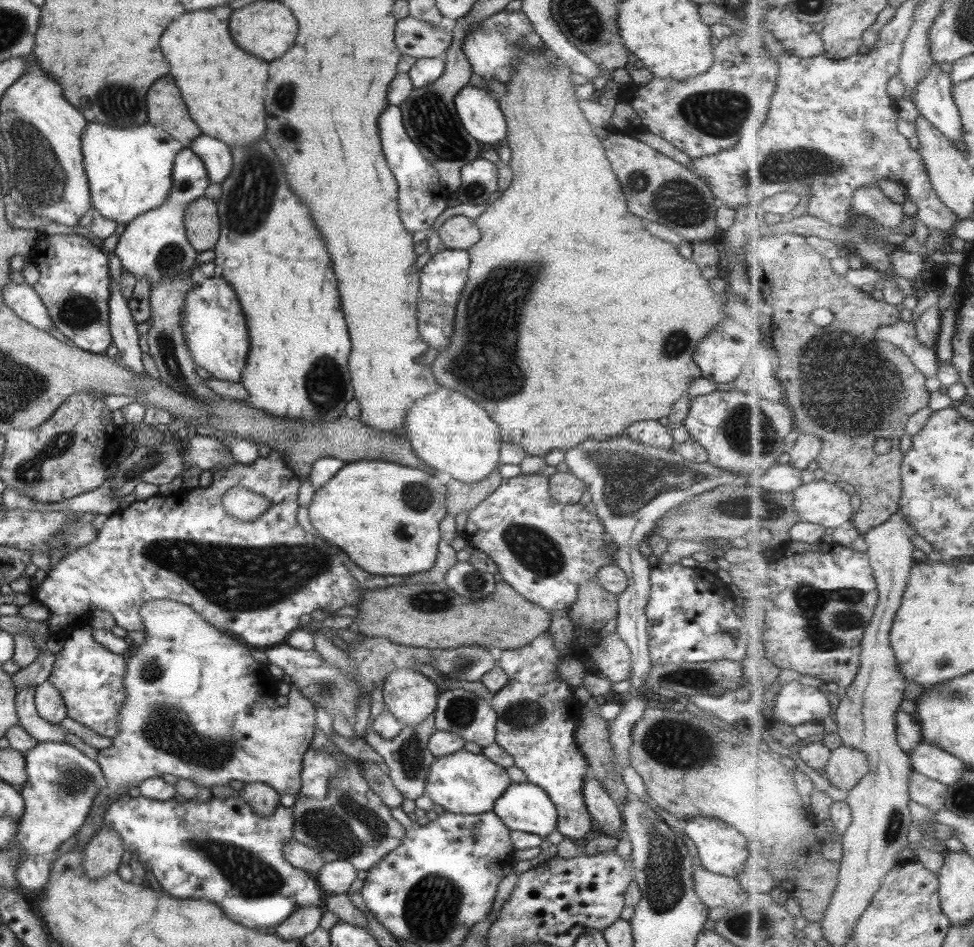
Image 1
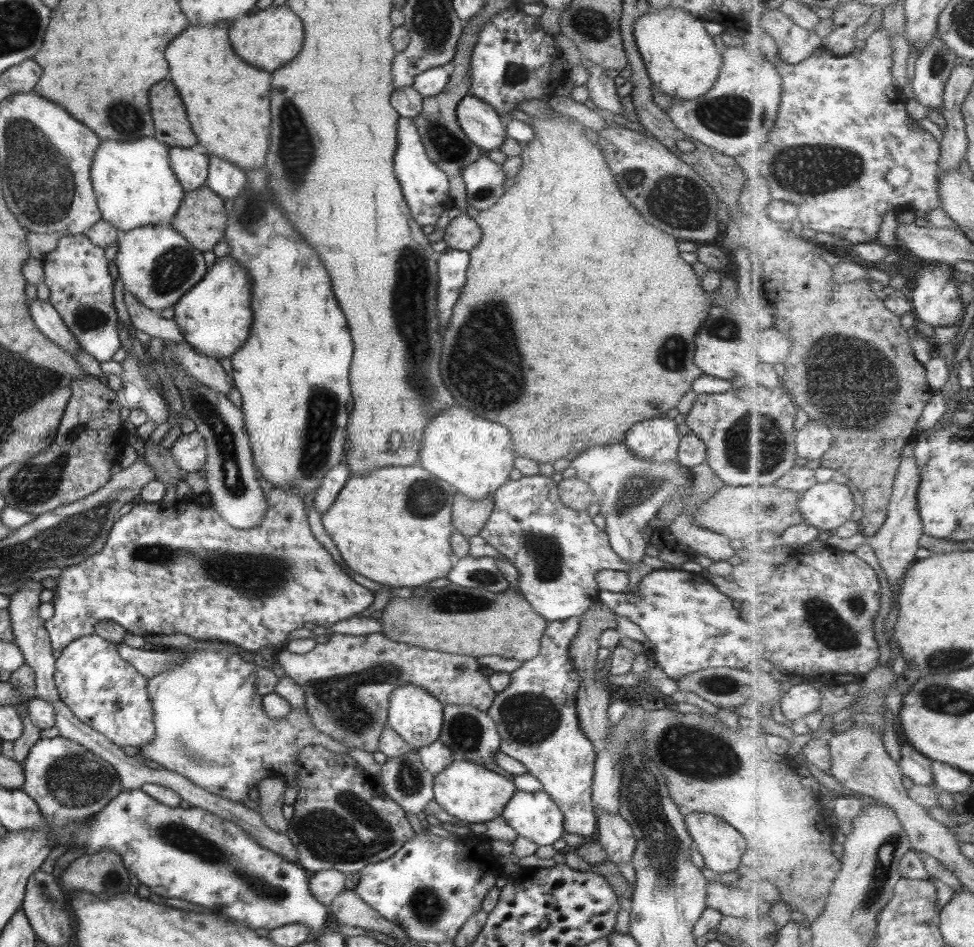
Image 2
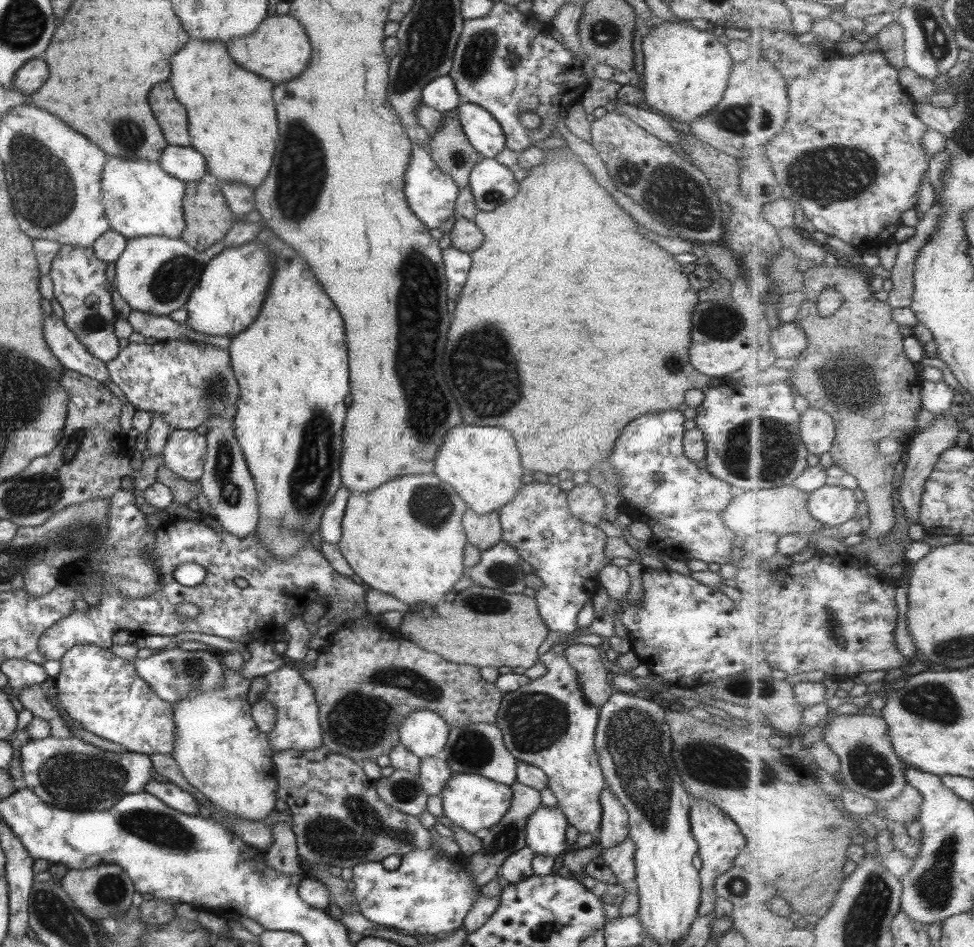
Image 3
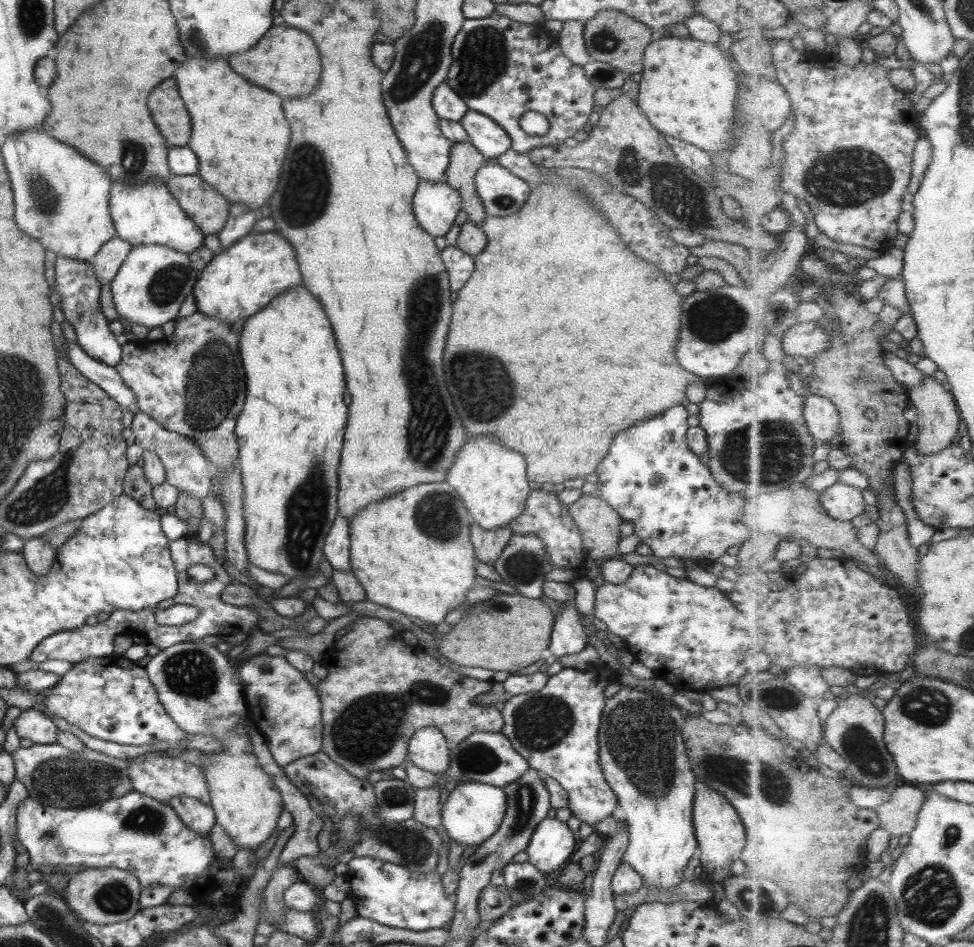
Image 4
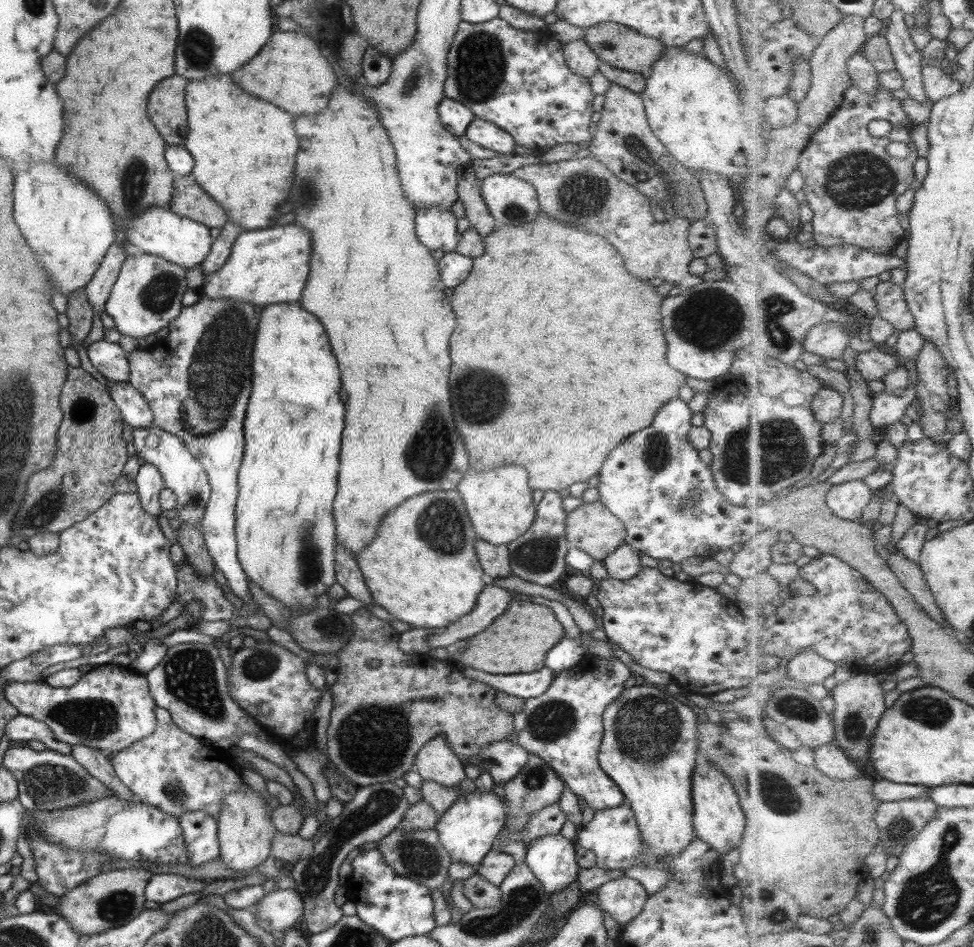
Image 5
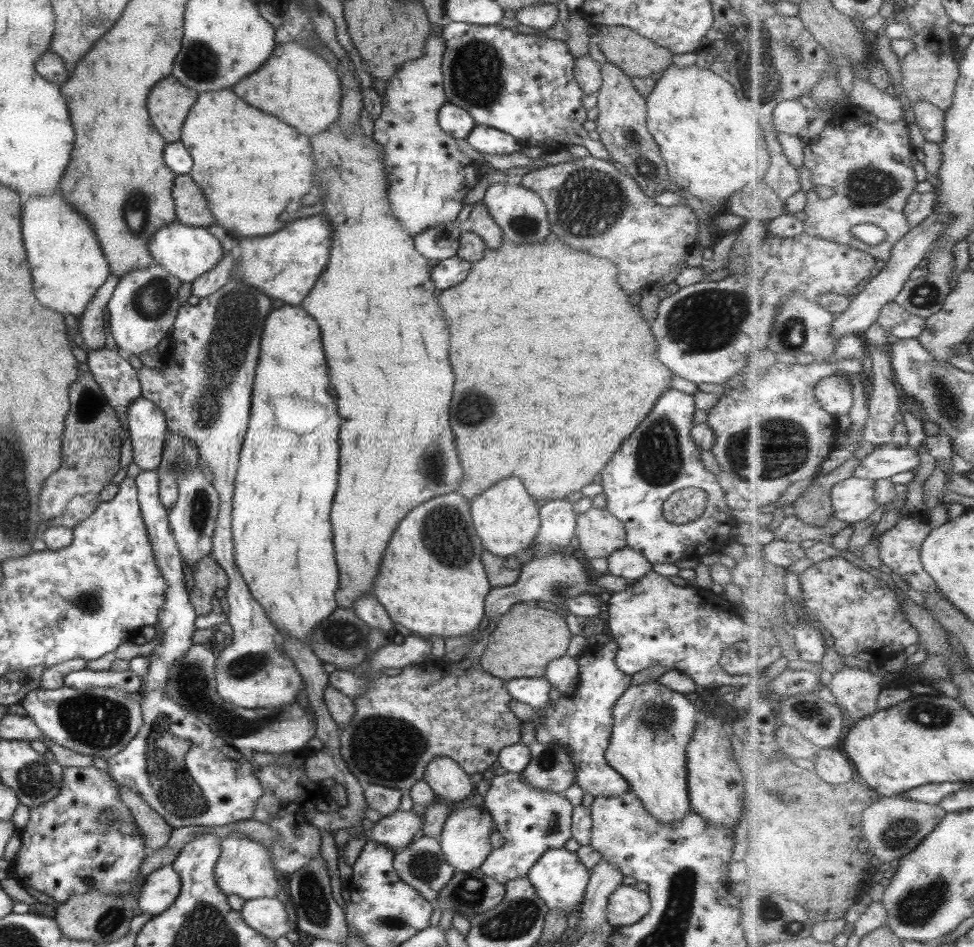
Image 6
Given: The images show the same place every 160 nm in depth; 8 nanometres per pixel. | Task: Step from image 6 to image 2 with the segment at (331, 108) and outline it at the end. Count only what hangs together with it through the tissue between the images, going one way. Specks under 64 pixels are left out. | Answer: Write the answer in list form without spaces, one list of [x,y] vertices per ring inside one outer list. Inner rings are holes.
[[[269,6],[265,10],[253,12],[244,17],[233,19],[228,31],[228,40],[234,53],[249,62],[251,66],[257,66],[261,70],[273,72],[277,66],[283,66],[297,54],[303,42],[303,30],[299,18],[285,6]]]

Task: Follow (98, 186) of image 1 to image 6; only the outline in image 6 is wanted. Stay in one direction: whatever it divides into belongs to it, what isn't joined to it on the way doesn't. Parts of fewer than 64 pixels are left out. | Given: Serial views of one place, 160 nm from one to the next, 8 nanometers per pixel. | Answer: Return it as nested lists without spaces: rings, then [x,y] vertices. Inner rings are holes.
[[[177,221],[155,230],[149,238],[147,250],[157,264],[182,283],[190,283],[201,273],[207,272],[224,253],[206,227],[184,225]]]

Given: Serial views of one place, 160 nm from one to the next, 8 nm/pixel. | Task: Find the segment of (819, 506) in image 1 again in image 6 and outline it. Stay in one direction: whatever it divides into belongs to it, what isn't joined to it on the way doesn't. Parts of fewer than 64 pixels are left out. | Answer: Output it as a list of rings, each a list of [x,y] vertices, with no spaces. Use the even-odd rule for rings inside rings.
[[[851,477],[838,483],[832,491],[836,519],[848,524],[864,521],[879,507],[876,481]]]

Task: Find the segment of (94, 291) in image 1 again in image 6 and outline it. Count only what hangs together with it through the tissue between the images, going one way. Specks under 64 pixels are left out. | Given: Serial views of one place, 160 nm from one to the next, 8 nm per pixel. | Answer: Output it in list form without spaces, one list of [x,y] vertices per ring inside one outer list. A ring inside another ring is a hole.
[[[105,347],[87,350],[86,364],[109,406],[117,412],[122,441],[126,430],[125,409],[140,396],[136,370],[116,351]]]

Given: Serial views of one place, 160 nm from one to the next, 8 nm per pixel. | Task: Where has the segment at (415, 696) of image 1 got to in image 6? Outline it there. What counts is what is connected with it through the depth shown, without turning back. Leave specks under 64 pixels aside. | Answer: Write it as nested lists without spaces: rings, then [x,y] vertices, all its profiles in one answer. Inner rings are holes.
[[[444,756],[427,761],[422,779],[435,795],[451,799],[452,802],[463,800],[476,787],[469,781],[469,775],[452,758]]]

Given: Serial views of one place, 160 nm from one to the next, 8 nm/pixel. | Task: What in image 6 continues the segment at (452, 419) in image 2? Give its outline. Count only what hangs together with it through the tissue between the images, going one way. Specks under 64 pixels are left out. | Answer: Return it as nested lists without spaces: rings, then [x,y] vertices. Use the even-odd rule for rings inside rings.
[[[505,478],[495,482],[491,488],[485,488],[470,498],[469,513],[475,534],[482,546],[491,554],[504,557],[519,555],[534,539],[539,530],[539,514],[535,500],[527,494],[519,478]]]

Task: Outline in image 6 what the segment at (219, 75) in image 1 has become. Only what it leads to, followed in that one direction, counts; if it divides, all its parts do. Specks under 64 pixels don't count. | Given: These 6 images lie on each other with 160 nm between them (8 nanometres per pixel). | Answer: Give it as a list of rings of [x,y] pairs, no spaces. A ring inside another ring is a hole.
[[[229,87],[198,93],[180,129],[179,141],[193,160],[193,168],[188,175],[205,195],[216,224],[222,226],[233,238],[257,238],[279,230],[294,219],[297,208],[301,206],[300,198],[309,190],[313,191],[314,164],[310,160],[308,137],[299,134],[276,116],[247,106]]]

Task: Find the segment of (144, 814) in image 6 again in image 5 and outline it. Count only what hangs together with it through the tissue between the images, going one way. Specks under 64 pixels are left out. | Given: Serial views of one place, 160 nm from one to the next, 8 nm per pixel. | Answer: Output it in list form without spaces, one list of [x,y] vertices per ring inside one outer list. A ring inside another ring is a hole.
[[[72,744],[70,746],[70,755],[80,764],[91,776],[100,780],[109,790],[111,794],[104,797],[119,797],[128,803],[134,803],[136,800],[132,794],[124,788],[121,781],[116,777],[109,755],[96,748],[88,747],[82,744]]]

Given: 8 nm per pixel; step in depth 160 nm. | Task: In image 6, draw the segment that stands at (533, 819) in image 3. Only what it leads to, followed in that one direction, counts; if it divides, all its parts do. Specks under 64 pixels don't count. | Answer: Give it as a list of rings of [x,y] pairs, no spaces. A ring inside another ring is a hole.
[[[563,847],[545,850],[543,854],[529,867],[526,874],[527,880],[536,890],[537,896],[551,909],[561,909],[566,915],[572,910],[577,910],[588,883],[588,871],[574,851],[567,851]]]

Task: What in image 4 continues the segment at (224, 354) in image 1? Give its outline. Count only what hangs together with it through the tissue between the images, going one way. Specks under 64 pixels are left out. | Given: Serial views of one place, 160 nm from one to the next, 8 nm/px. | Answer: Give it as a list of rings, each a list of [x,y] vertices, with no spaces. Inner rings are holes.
[[[272,231],[247,234],[224,251],[215,253],[200,270],[191,294],[197,312],[232,324],[259,312],[277,293],[301,282],[293,247]]]

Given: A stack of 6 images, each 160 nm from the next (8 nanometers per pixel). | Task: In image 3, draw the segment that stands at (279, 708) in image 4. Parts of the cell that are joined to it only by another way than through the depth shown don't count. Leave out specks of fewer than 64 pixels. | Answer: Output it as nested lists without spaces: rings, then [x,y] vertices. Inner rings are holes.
[[[282,666],[265,676],[268,689],[261,699],[270,702],[275,708],[275,724],[271,732],[267,732],[268,741],[272,754],[282,750],[313,750],[322,745],[322,732],[318,720],[318,708],[314,699],[313,689],[301,678],[300,671]]]

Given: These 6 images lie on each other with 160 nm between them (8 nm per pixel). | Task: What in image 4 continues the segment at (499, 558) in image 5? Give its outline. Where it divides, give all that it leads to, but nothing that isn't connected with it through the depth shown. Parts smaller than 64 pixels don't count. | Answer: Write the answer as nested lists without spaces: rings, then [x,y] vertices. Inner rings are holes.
[[[472,521],[469,525],[469,540],[475,558],[483,564],[492,564],[506,547],[511,536],[513,536],[513,532],[508,526],[497,526],[497,528],[485,530]]]

